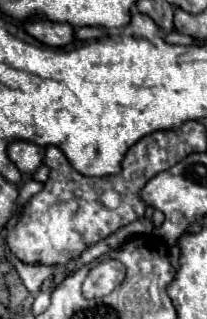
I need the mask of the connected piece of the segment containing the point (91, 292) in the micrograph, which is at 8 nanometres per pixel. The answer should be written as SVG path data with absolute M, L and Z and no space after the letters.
M114 259L102 261L90 269L82 285L82 293L86 295L86 299L106 297L124 281L124 277L126 277L126 269L120 261L114 261Z

